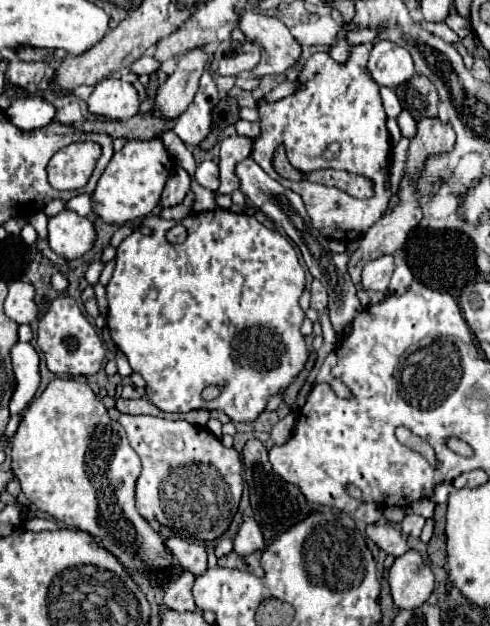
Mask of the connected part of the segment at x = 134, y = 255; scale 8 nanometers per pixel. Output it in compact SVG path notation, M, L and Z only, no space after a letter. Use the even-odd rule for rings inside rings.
M228 209L190 213L188 217L182 219L182 225L188 229L188 237L186 237L184 243L178 243L178 245L172 245L166 239L168 229L174 227L174 225L176 225L176 221L172 221L172 219L168 221L168 219L158 217L158 215L148 215L118 245L114 273L112 273L112 279L110 279L108 287L106 287L106 291L108 291L106 321L108 321L110 335L112 335L114 343L118 345L118 349L128 357L132 371L140 373L144 377L144 381L146 381L146 397L156 407L160 407L162 411L188 413L188 411L194 411L194 409L208 409L208 411L218 409L218 411L224 411L232 421L252 423L266 409L268 399L274 397L276 393L282 393L296 379L296 375L304 369L304 365L308 361L308 349L306 349L304 337L300 333L300 325L304 321L304 311L298 305L300 293L304 291L304 269L302 269L302 265L298 261L296 249L290 245L290 241L282 233L268 229L256 217L250 217L246 213L232 213ZM144 225L152 227L154 233L152 235L142 235L140 227L144 227ZM210 385L222 387L222 393L214 401L204 401L202 399L202 389L206 389Z

